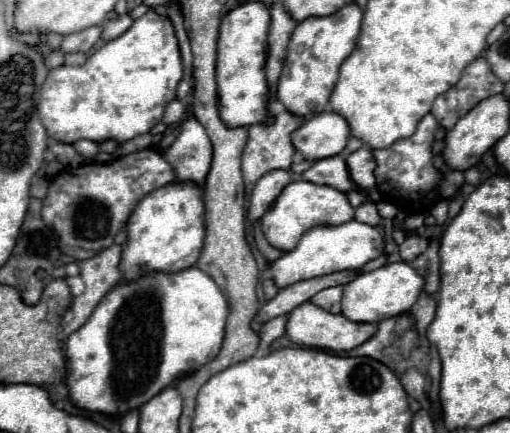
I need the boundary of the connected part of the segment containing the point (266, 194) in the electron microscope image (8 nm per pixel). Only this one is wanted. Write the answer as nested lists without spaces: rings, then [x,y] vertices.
[[[270,170],[266,172],[254,186],[252,198],[250,198],[250,220],[262,218],[262,214],[270,208],[270,204],[278,198],[282,188],[290,184],[290,172],[288,170]]]

